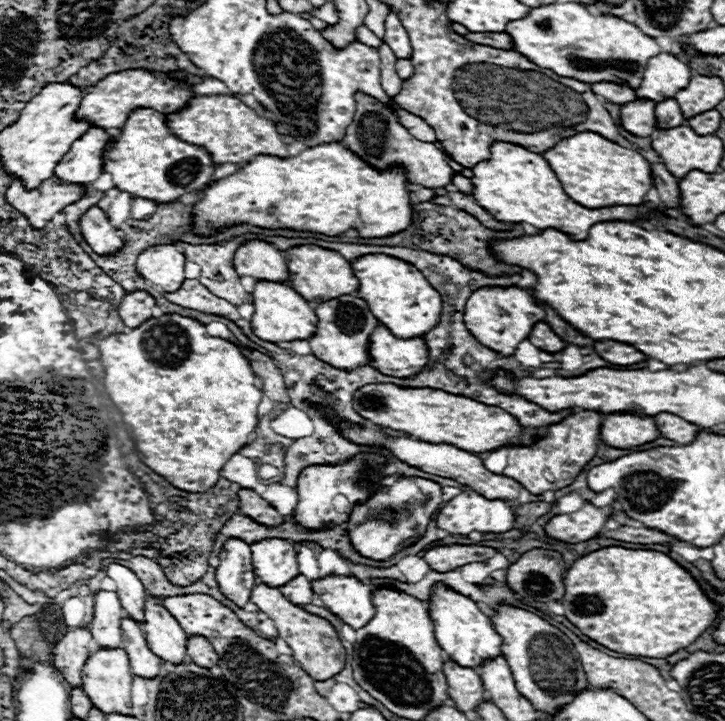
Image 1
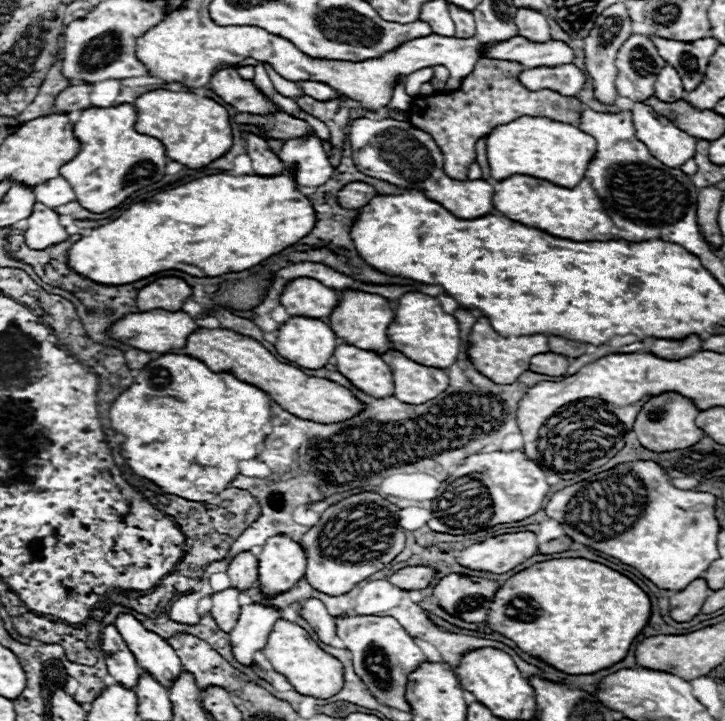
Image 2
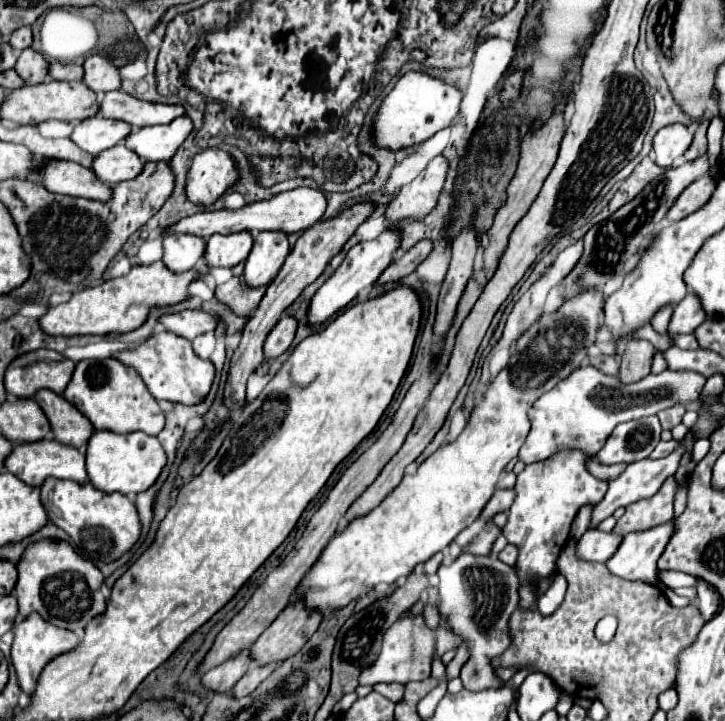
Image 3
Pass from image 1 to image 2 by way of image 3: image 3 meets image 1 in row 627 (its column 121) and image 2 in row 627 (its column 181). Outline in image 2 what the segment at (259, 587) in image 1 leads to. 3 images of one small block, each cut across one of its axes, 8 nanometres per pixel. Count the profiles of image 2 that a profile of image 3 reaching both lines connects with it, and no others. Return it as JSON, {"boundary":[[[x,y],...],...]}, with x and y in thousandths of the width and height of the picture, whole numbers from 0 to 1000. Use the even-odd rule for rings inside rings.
{"boundary":[[[386,857],[370,882],[364,904],[367,904],[367,913],[375,918],[375,924],[381,926],[381,932],[389,932],[414,963],[436,965],[436,968],[455,968],[463,960],[469,960],[469,954],[474,951],[472,921],[461,910],[447,904],[425,882],[425,877],[419,871],[414,871],[411,865],[403,865],[403,863]]]}

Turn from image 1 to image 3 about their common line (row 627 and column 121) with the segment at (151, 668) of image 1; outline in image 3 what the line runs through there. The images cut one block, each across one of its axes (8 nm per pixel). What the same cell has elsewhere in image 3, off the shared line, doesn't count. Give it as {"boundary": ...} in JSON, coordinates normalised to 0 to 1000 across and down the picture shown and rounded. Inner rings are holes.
{"boundary":[[[119,164],[102,172],[102,180],[97,186],[97,194],[113,205],[116,211],[135,216],[135,211],[160,202],[179,186],[179,175],[166,166],[152,166],[152,164]]]}

